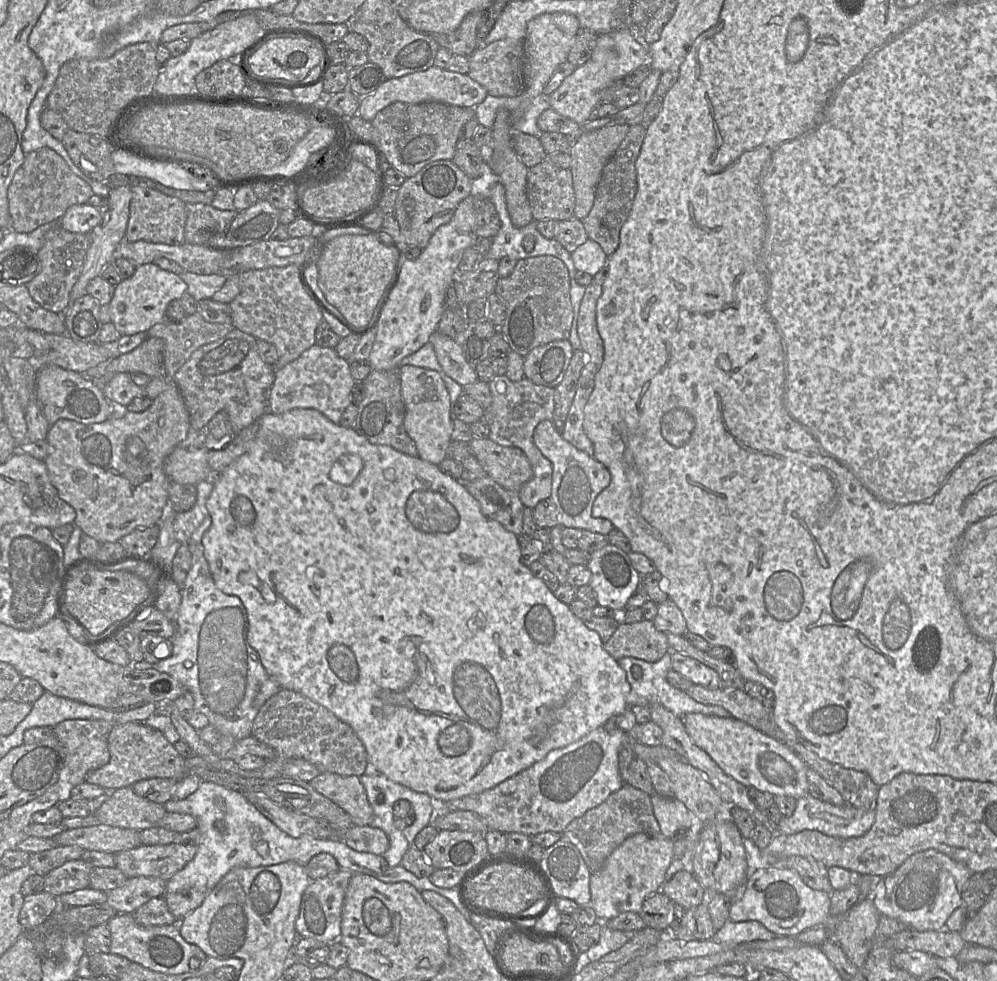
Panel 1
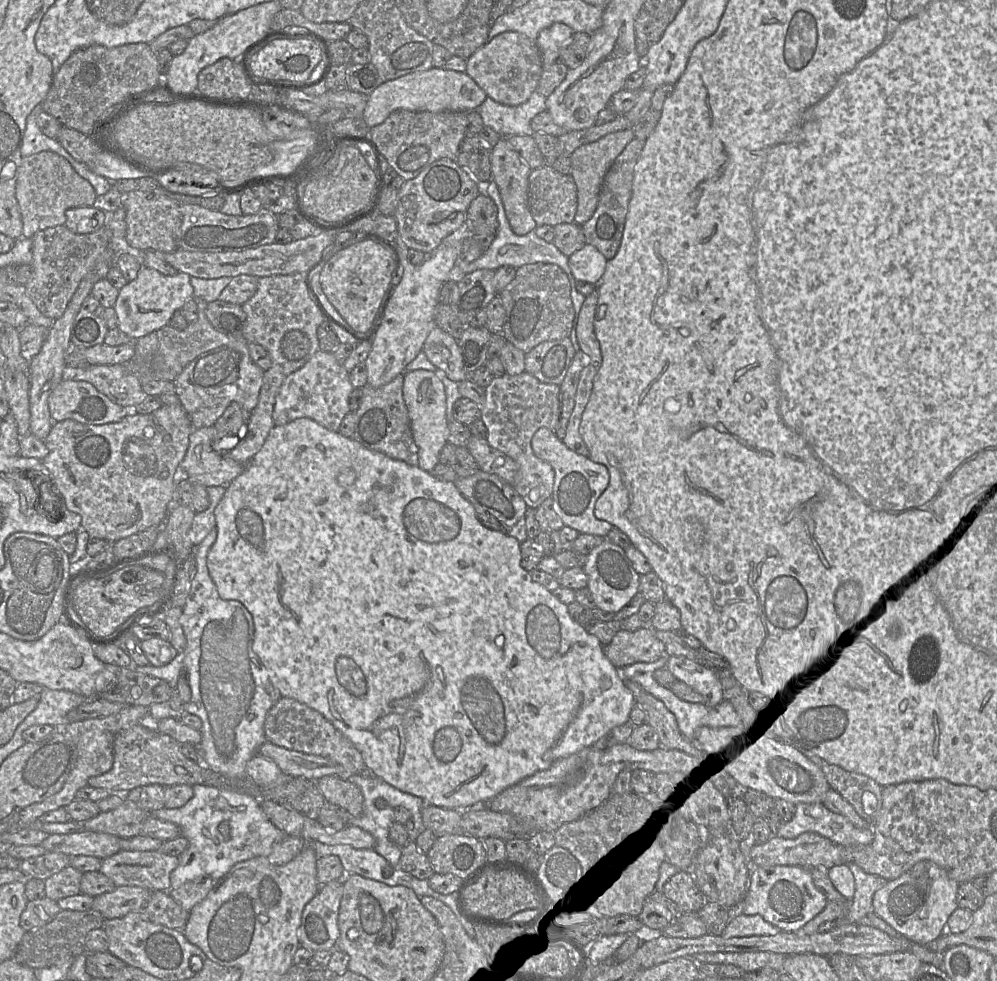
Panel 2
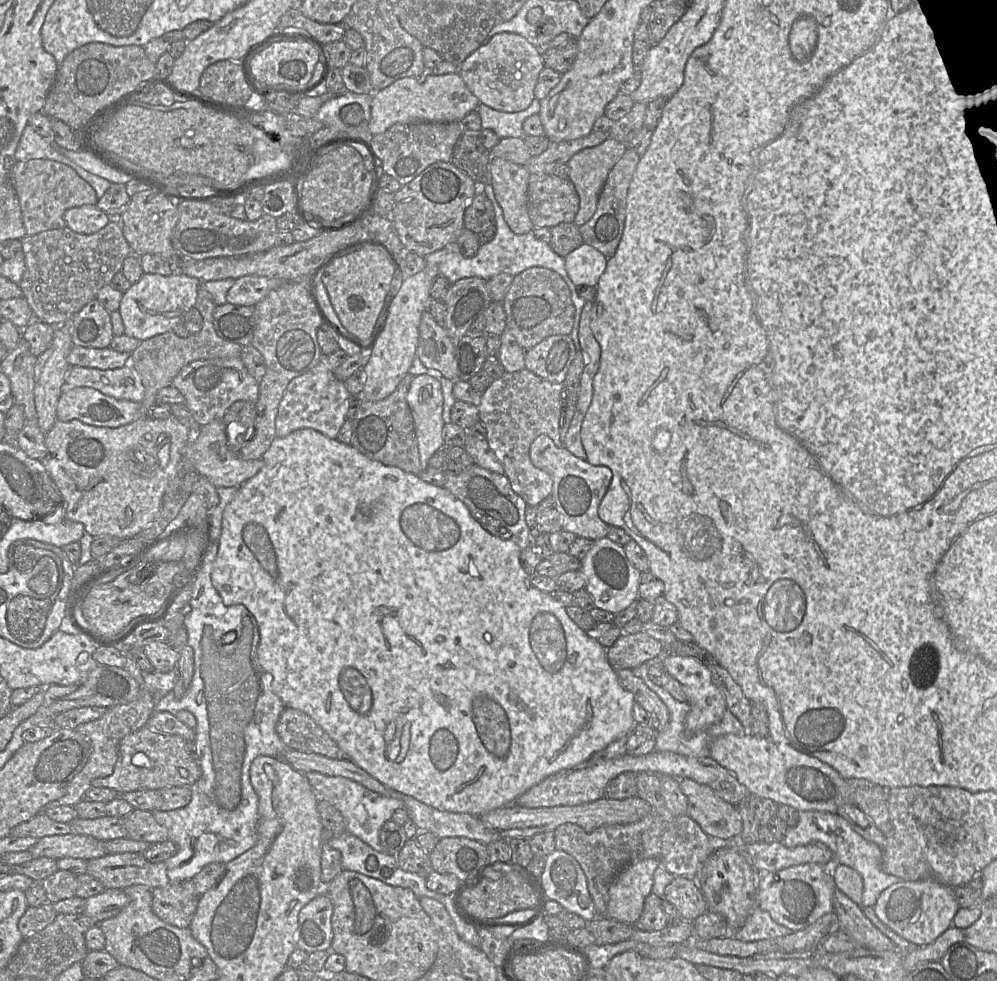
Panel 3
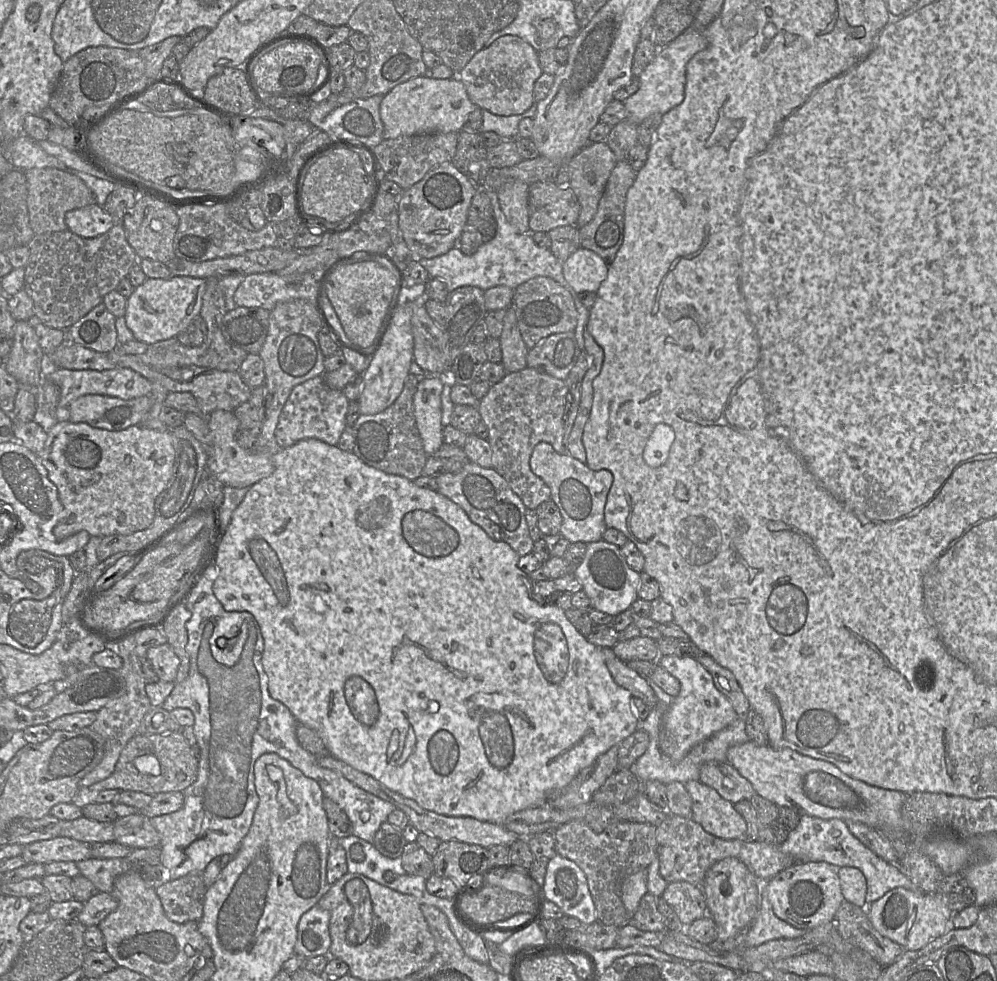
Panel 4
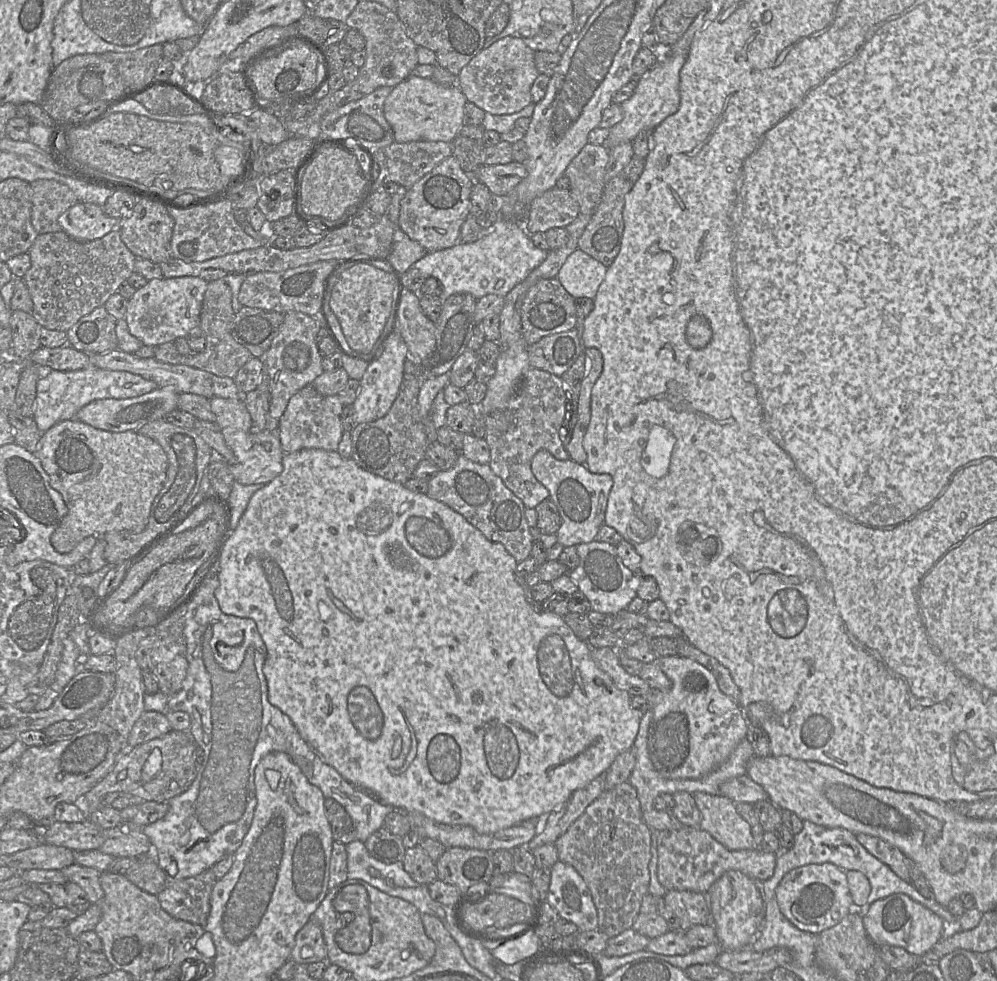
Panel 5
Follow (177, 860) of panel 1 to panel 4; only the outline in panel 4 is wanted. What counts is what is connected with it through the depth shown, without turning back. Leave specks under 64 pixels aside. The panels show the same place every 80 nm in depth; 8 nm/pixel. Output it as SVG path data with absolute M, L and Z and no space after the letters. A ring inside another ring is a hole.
M126 858L95 859L75 862L82 876L89 879L98 892L111 893L114 880L133 870Z

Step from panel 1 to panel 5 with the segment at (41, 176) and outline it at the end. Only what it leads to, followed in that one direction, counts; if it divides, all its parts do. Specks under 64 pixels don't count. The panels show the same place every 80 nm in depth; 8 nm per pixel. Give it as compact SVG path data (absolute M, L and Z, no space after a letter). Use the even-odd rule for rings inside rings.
M52 179L30 183L32 189L31 224L39 234L62 231L59 216L78 203L74 192L65 184Z

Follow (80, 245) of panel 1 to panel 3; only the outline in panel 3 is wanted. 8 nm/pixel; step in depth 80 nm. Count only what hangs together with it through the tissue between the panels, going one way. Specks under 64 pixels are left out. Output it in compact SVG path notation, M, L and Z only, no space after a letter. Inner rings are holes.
M112 218L105 227L90 235L74 232L67 226L33 236L26 235L21 241L26 268L19 286L33 310L34 319L51 326L73 318L88 302L96 299L98 291L111 283L114 275L122 270L125 258L132 253L116 218Z

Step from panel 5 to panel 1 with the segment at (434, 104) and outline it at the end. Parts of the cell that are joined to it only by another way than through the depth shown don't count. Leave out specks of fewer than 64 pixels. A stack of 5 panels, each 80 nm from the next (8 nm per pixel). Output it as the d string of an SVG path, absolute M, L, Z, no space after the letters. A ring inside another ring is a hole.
M433 65L425 71L387 79L372 94L359 97L357 115L367 121L372 121L379 111L394 102L408 104L440 102L459 107L475 108L485 100L487 95L487 90L468 74L452 72Z

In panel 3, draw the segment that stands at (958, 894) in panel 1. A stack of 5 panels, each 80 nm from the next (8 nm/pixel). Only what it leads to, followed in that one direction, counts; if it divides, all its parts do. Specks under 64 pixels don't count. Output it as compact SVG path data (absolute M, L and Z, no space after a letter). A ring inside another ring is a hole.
M934 879L901 881L881 892L874 912L886 926L917 947L933 943L951 927L953 917L959 908L954 889Z

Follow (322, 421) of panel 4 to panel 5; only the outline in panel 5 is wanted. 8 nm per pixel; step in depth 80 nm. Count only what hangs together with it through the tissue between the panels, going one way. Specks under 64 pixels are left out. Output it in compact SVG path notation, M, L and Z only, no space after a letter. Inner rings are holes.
M312 384L305 386L291 397L282 414L278 433L281 447L285 453L293 453L302 449L322 449L337 451L344 430L341 414L344 404L337 395L324 396L316 391Z

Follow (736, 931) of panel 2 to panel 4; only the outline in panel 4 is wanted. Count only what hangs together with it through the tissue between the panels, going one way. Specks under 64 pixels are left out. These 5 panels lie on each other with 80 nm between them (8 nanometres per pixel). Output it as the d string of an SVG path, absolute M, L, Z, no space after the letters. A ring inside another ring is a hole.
M765 888L757 917L742 934L743 948L757 947L776 939L801 937L805 932L806 930L795 928L775 915Z

